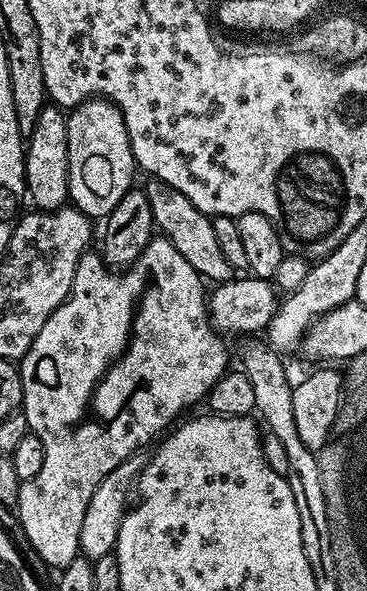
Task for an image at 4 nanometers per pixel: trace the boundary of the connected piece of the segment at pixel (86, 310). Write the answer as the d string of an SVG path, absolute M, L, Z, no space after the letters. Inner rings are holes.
M161 235L151 237L133 265L122 272L112 271L111 266L107 265L97 252L87 251L83 253L80 263L76 267L70 296L60 307L56 307L56 311L52 311L52 315L48 315L48 323L44 323L44 327L40 327L40 335L36 335L36 339L32 339L32 347L28 347L28 351L23 355L20 362L22 375L22 407L20 411L26 417L27 430L36 434L40 443L44 443L44 467L40 467L40 472L32 475L32 479L19 484L16 512L18 512L18 521L22 524L22 533L26 536L27 543L34 548L35 555L44 564L51 565L54 571L68 568L79 557L80 527L84 523L84 511L88 511L88 502L92 500L96 487L100 487L104 475L108 475L108 471L120 467L120 463L124 463L124 459L128 459L133 453L145 450L147 448L145 445L150 440L153 442L159 435L165 434L183 416L181 413L189 405L196 404L201 397L203 400L209 394L210 388L221 379L223 373L227 372L226 345L221 341L223 338L220 336L219 330L210 324L208 289L205 287L207 288L204 278L196 272L192 263L188 263L188 259L184 259L184 255L180 255L180 251L176 251L176 247L172 247L170 240Z

